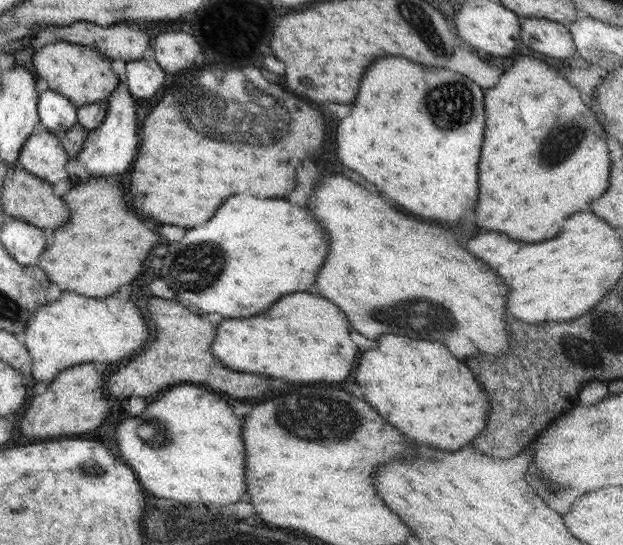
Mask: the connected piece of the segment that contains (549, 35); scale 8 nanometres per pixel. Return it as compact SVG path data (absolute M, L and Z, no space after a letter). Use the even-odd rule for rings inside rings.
M520 18L520 36L526 46L552 58L572 58L576 47L567 25L545 18Z

